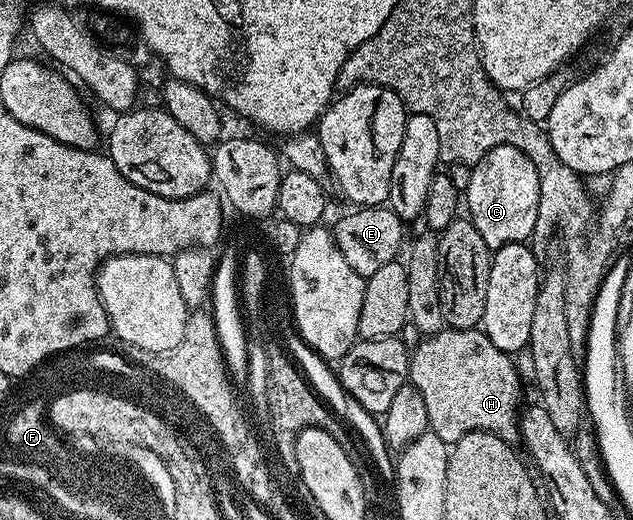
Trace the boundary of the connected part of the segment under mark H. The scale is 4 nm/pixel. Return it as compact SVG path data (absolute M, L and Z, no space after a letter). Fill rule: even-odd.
M445 328L437 334L425 337L408 359L408 377L410 384L422 392L422 400L426 400L426 416L428 429L437 434L446 443L453 443L471 430L485 430L497 434L509 444L521 441L520 434L520 374L516 371L513 355L502 348L494 348L484 335L483 329L454 330Z

